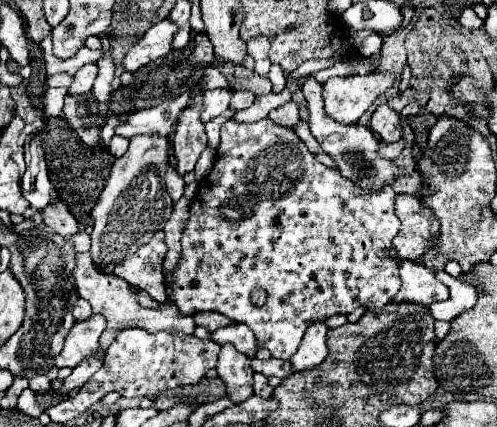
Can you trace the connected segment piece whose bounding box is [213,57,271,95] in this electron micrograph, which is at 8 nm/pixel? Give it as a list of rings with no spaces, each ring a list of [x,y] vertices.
[[[215,57],[213,65],[227,77],[227,81],[233,89],[247,89],[255,95],[265,95],[271,91],[271,81],[267,77],[257,75],[255,71],[249,71],[249,69],[233,65],[233,63],[225,63],[217,57]]]

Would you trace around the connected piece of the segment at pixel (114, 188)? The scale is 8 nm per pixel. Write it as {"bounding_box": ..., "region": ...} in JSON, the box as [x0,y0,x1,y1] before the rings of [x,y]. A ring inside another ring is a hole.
{"bounding_box":[91,133,173,273],"region":[[[159,133],[137,135],[131,139],[131,145],[123,157],[111,167],[105,189],[99,195],[99,201],[93,209],[93,245],[91,257],[93,263],[103,273],[113,273],[113,269],[143,243],[147,243],[155,231],[161,231],[169,213],[173,211],[173,201],[165,189],[165,165],[169,161],[169,139]]]}

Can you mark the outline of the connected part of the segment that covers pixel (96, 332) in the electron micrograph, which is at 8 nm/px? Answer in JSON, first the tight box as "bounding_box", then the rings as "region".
{"bounding_box":[55,315,105,367],"region":[[[93,315],[87,321],[75,323],[71,333],[67,335],[63,351],[55,357],[57,367],[77,367],[87,357],[103,359],[99,337],[105,331],[105,317]]]}

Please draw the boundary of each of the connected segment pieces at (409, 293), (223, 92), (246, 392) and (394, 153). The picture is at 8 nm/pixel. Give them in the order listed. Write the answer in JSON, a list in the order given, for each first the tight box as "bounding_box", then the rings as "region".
[{"bounding_box":[393,261,449,305],"region":[[[401,261],[401,289],[397,297],[393,299],[395,303],[419,303],[419,305],[431,305],[435,301],[445,301],[449,299],[449,287],[443,285],[437,277],[435,271],[413,263],[413,261]]]},{"bounding_box":[201,89,233,123],"region":[[[213,89],[213,91],[205,91],[203,93],[203,107],[201,107],[201,121],[207,123],[213,117],[221,115],[231,101],[233,89]]]},{"bounding_box":[217,343,253,401],"region":[[[231,343],[221,345],[221,353],[217,355],[217,373],[227,385],[227,397],[231,401],[245,401],[253,395],[251,365]]]},{"bounding_box":[379,140,405,159],"region":[[[400,140],[400,142],[392,144],[385,144],[381,142],[379,148],[379,155],[381,155],[381,157],[394,159],[399,157],[404,148],[405,148],[405,142],[403,140]]]}]

